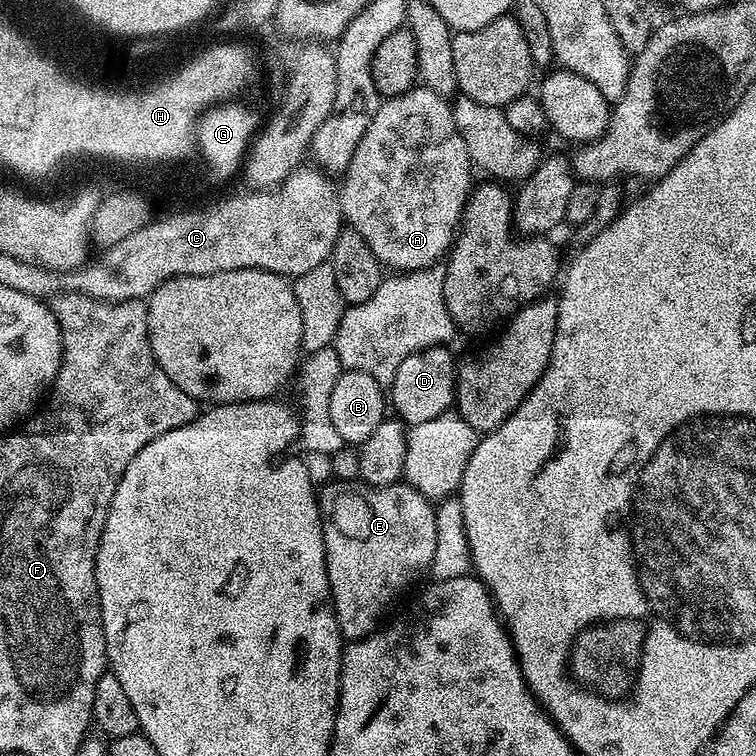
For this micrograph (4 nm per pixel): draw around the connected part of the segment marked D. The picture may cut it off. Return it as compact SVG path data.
M447 347L427 348L421 352L410 354L402 366L394 374L394 382L390 386L390 408L405 425L411 426L420 422L428 422L453 407L456 395L457 357L448 353Z

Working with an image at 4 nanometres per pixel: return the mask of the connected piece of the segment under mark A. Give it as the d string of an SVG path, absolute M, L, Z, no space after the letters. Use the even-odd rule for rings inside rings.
M433 94L389 96L381 103L368 132L362 134L358 150L354 150L352 167L339 185L340 211L344 219L374 250L385 269L396 274L417 272L439 265L453 245L464 204L468 200L474 165L468 159L466 142L456 133L452 104Z

